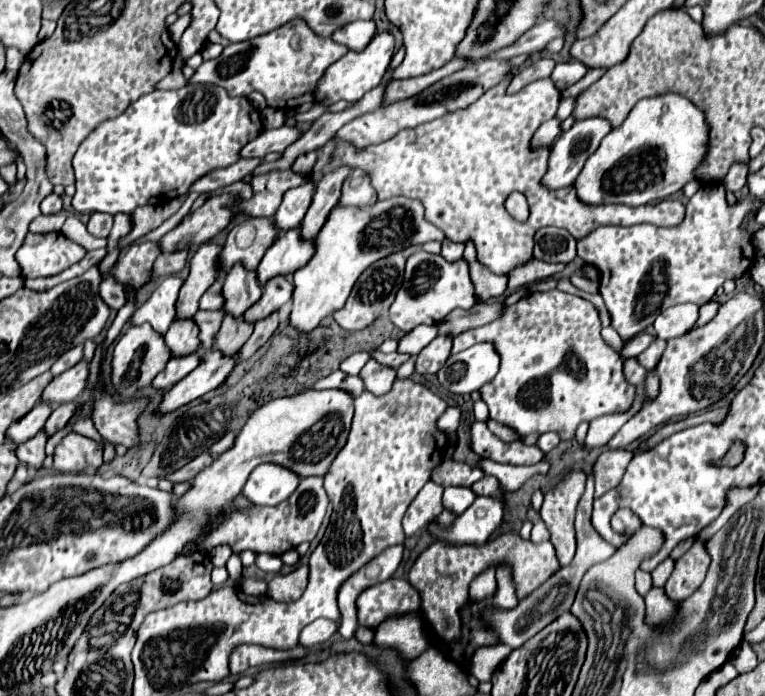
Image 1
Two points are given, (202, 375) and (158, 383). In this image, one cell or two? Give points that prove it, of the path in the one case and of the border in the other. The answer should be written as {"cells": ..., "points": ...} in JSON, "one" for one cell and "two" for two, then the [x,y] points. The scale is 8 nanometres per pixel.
{"cells":"two","points":[[166,391],[170,390],[176,383],[185,379],[188,375],[191,375],[192,371],[201,363],[201,358]]}

